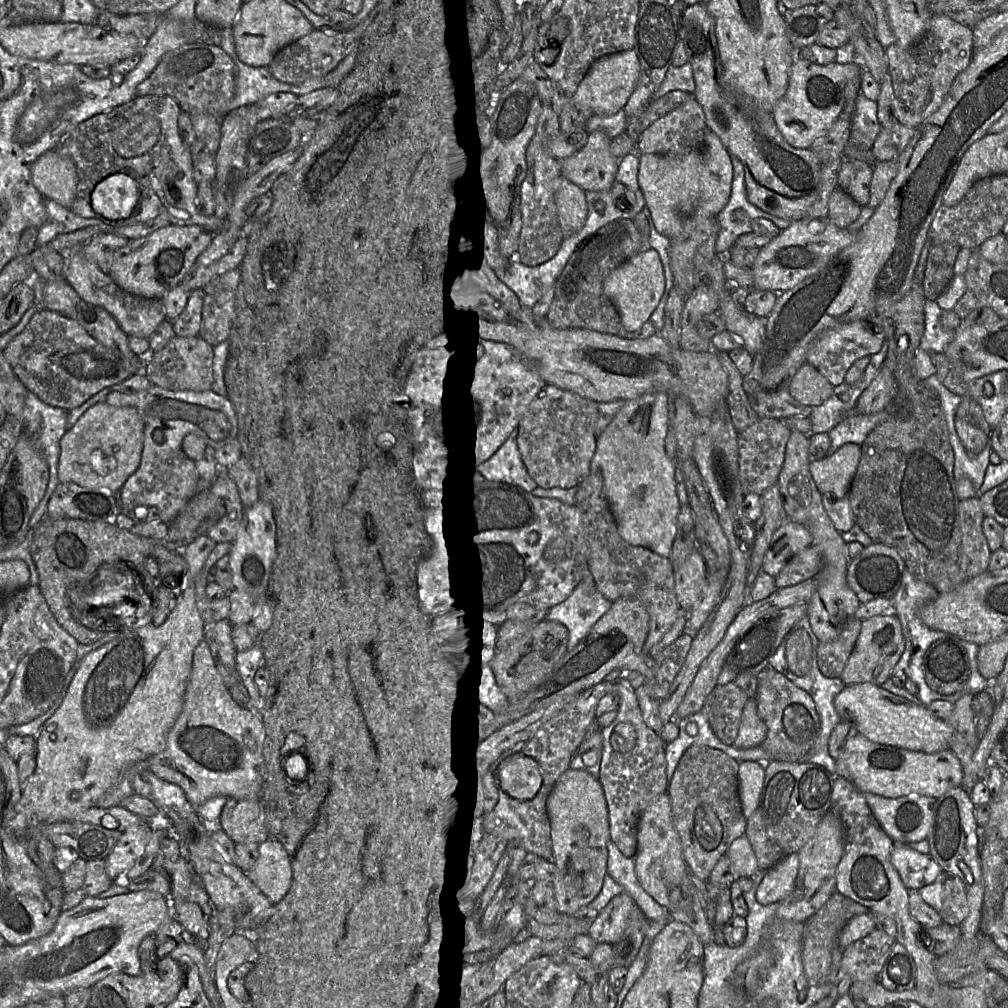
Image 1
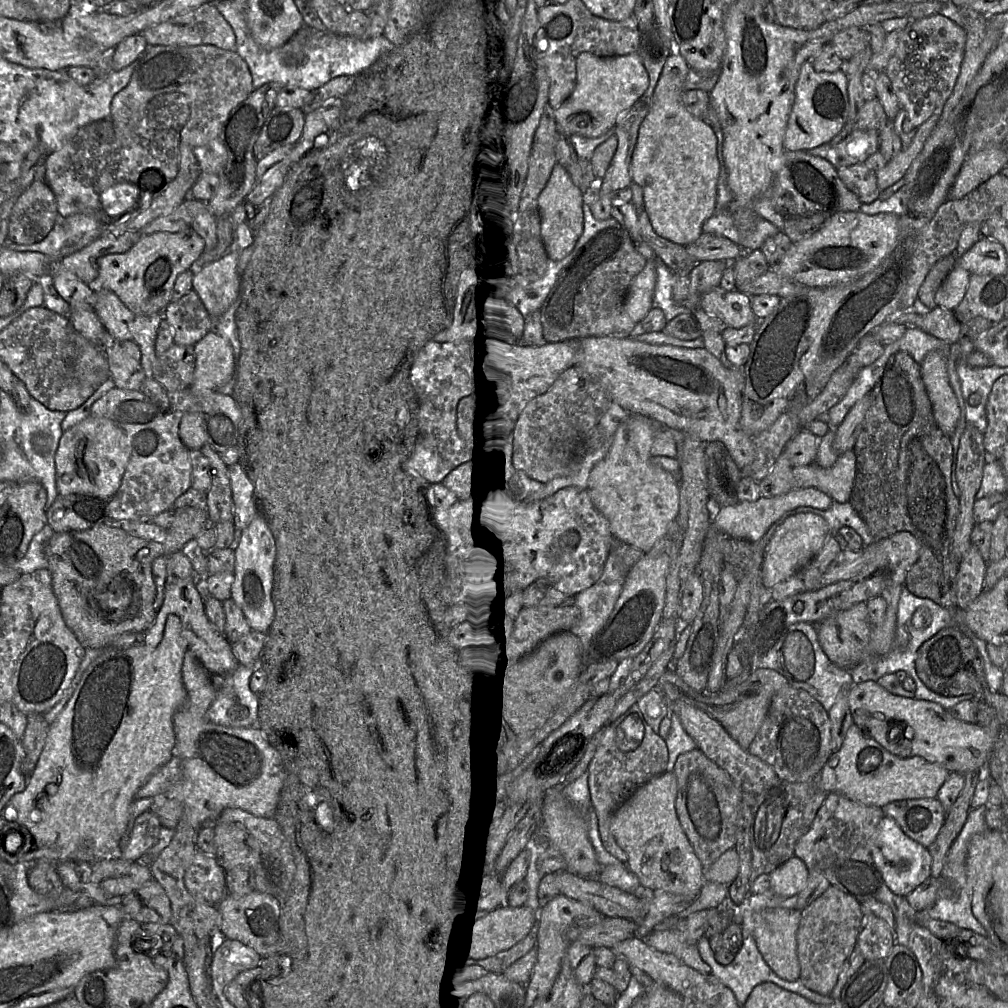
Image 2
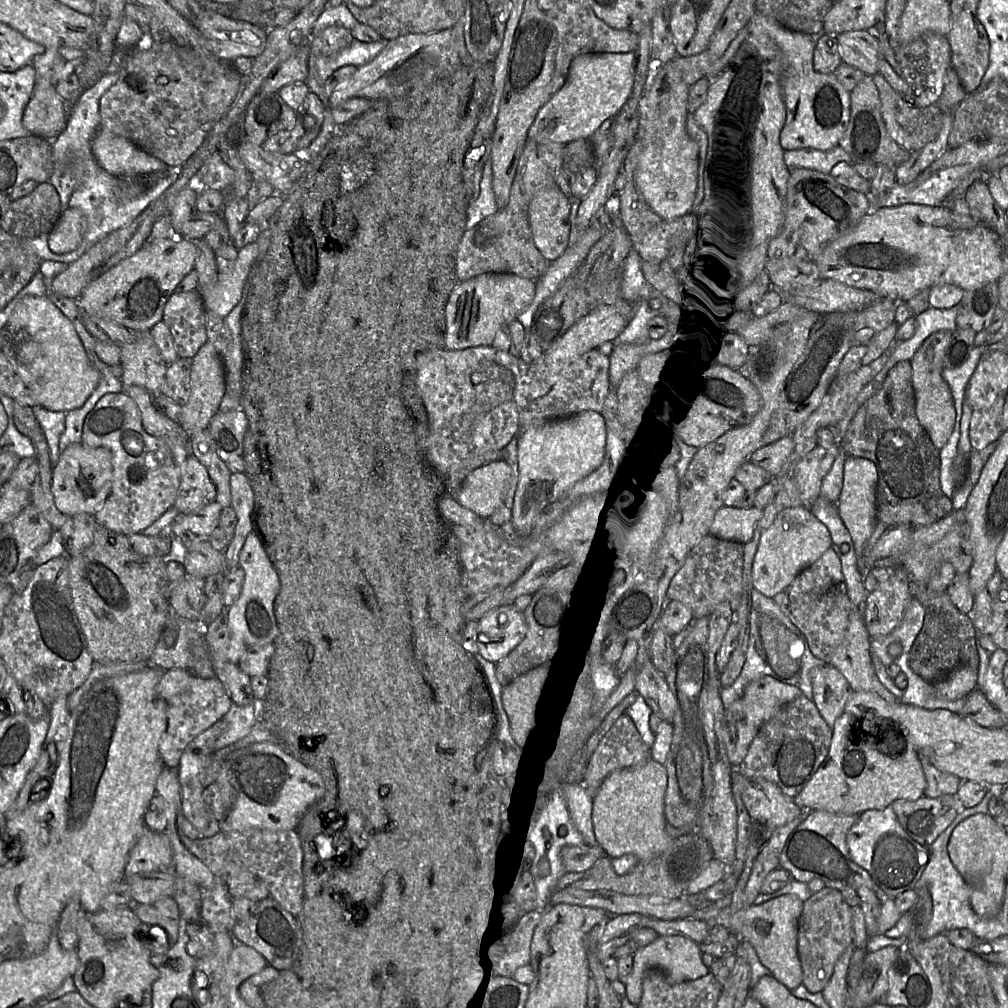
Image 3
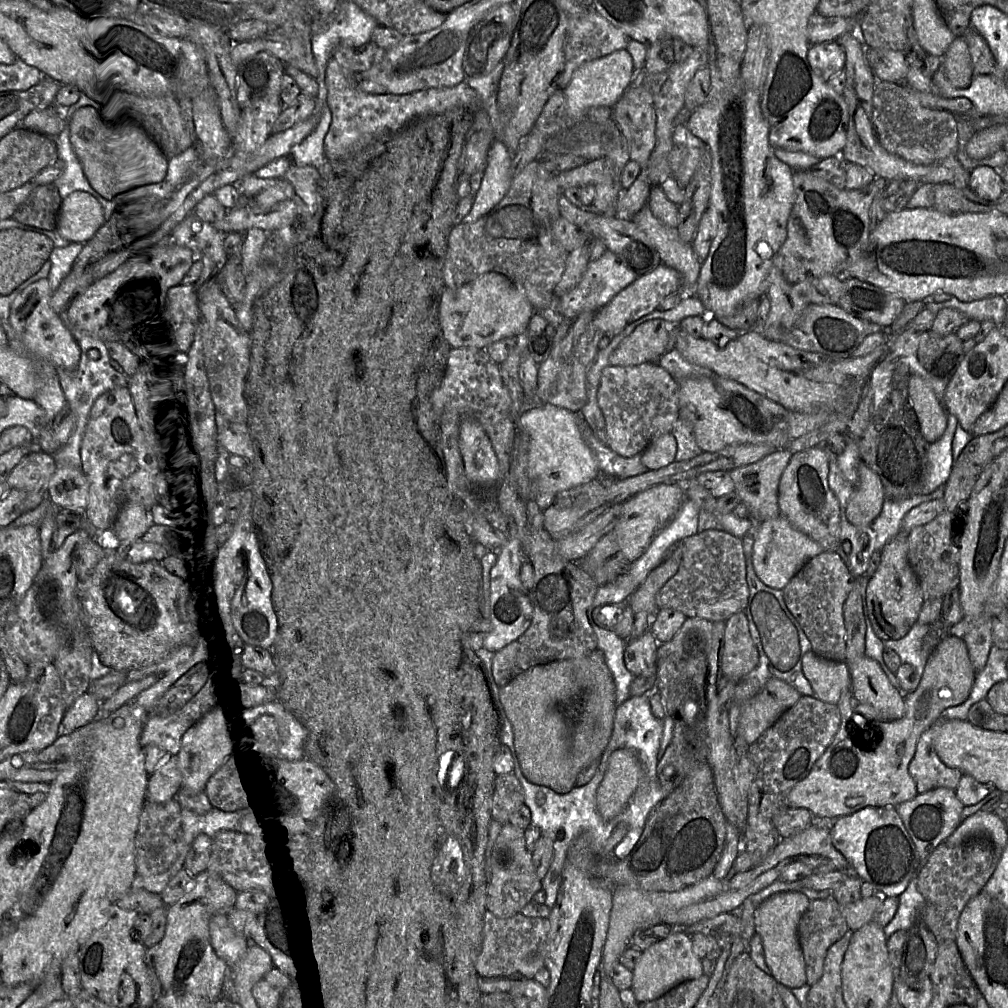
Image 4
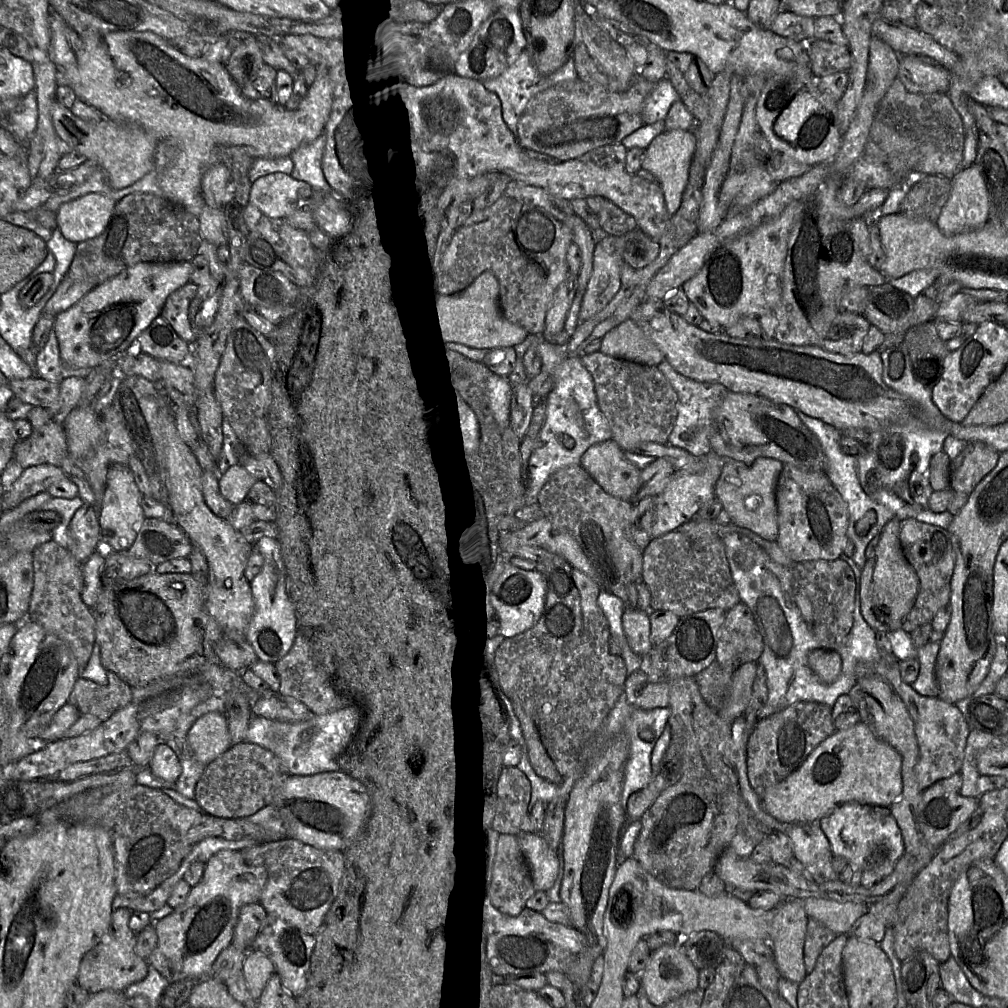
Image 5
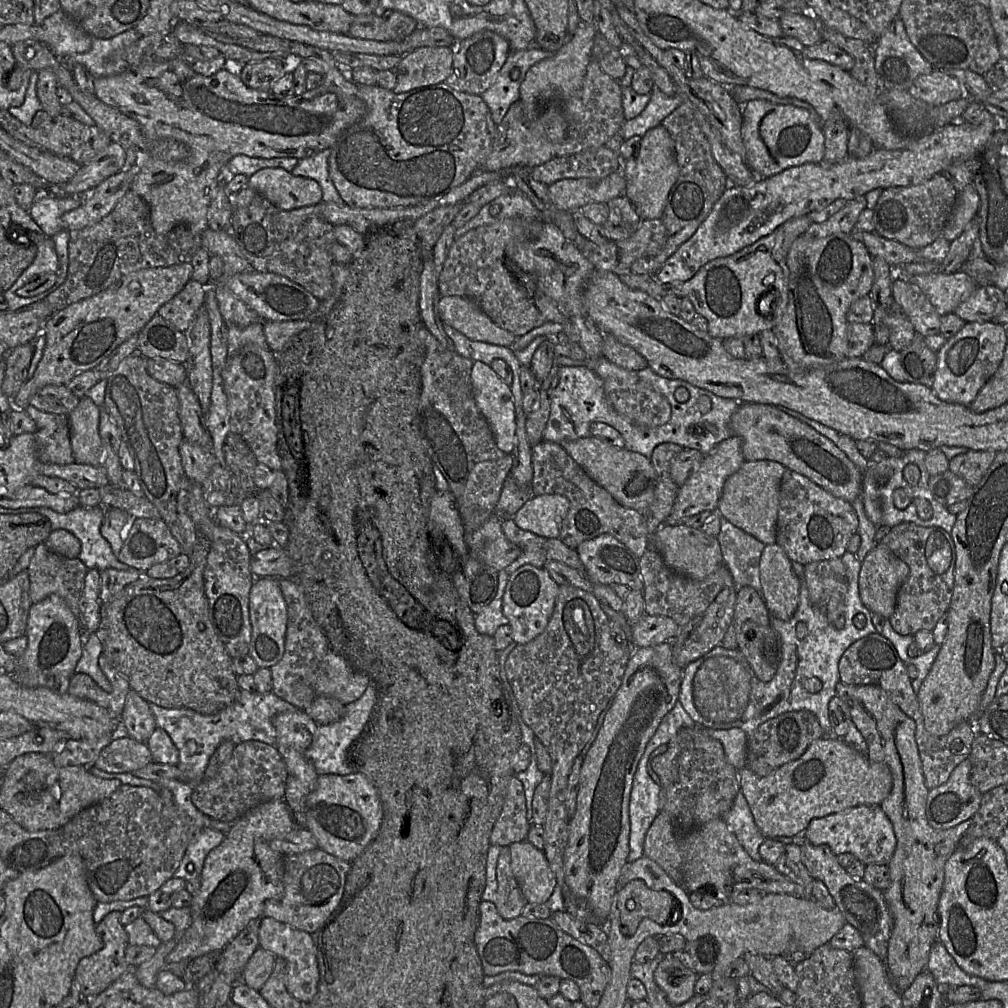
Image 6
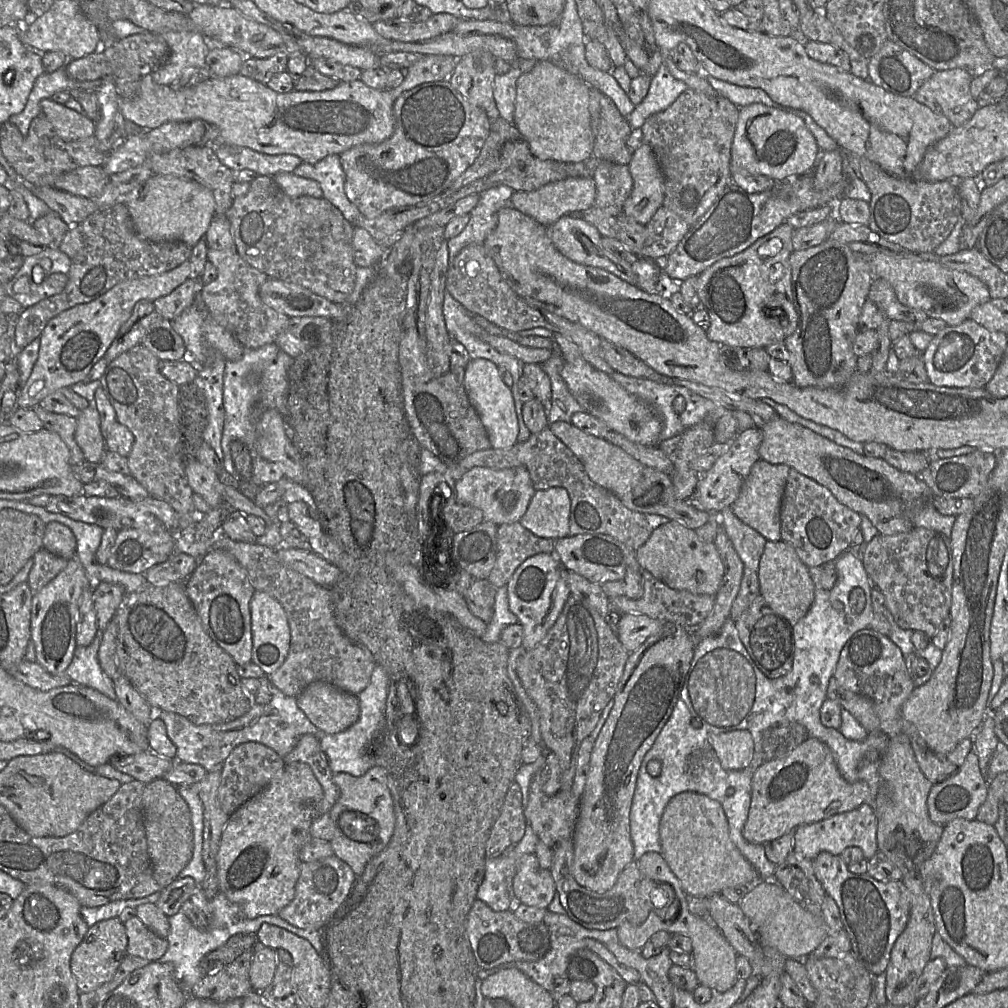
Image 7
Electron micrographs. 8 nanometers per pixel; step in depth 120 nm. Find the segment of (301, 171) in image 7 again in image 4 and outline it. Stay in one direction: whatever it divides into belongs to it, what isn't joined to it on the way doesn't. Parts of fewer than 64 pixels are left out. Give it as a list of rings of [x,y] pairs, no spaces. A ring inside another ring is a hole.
[[[320,104],[319,120],[314,130],[302,142],[293,147],[290,157],[298,166],[313,166],[320,173],[322,180],[329,180],[335,174],[332,164],[324,151],[324,139],[329,131],[332,115],[329,107]]]

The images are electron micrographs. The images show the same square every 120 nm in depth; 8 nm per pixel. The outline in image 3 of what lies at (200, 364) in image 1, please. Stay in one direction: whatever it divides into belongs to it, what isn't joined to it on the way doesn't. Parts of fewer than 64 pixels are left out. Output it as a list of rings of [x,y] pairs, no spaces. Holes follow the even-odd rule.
[[[178,357],[168,364],[164,381],[160,391],[183,405],[187,402],[190,394],[192,359]]]

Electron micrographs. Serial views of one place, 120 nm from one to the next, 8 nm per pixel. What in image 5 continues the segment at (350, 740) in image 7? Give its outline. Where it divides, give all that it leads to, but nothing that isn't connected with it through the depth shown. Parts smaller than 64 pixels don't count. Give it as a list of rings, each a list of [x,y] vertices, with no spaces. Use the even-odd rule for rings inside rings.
[[[348,704],[332,712],[313,715],[299,722],[272,720],[253,716],[245,734],[245,742],[262,746],[273,752],[283,768],[292,775],[313,775],[340,770],[337,758],[353,731],[361,726],[364,710],[358,704]]]

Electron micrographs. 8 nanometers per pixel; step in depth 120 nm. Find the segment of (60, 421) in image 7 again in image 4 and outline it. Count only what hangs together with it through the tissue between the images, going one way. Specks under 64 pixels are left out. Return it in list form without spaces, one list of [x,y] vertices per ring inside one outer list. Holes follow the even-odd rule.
[[[39,449],[31,450],[17,463],[6,481],[9,489],[24,492],[23,512],[34,509],[47,494],[47,483],[57,468],[53,455]]]

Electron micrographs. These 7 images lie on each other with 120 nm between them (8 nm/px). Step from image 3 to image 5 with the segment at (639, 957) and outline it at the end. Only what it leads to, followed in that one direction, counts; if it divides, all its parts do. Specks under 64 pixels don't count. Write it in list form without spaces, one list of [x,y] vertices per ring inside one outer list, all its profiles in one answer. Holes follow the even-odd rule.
[[[680,943],[663,946],[652,952],[647,966],[641,972],[641,990],[650,1003],[661,1007],[699,988],[699,972]]]

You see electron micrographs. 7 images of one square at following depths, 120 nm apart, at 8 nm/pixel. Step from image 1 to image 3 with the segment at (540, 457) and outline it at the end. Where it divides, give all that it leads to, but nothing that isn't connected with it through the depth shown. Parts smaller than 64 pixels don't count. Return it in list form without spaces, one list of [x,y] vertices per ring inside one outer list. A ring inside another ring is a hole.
[[[593,349],[567,362],[559,371],[548,393],[533,400],[520,413],[520,431],[547,421],[565,419],[584,411],[600,413],[608,394],[613,391],[609,380],[609,353]]]

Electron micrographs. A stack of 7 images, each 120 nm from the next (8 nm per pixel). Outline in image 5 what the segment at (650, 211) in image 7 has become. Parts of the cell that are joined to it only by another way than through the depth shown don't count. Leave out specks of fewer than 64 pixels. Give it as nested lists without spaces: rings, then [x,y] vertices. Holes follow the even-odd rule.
[[[664,130],[652,140],[645,150],[642,170],[650,172],[657,179],[670,215],[673,215],[681,204],[682,195],[689,180],[695,146],[696,139],[692,131]]]

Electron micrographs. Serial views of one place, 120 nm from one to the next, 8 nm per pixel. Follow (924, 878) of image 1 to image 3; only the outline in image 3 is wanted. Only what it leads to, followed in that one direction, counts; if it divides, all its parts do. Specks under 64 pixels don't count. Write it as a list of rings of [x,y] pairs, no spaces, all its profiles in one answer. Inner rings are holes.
[[[891,805],[861,813],[847,833],[846,842],[852,859],[868,871],[883,894],[890,898],[914,888],[930,857],[929,849],[904,831]]]

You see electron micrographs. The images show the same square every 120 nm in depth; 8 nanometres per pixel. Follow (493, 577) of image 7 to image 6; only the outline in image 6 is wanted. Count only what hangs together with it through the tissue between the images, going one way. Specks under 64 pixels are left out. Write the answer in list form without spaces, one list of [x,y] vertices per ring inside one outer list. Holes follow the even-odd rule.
[[[513,517],[505,518],[502,521],[502,530],[506,538],[521,549],[520,556],[504,569],[507,575],[511,575],[515,570],[527,564],[537,568],[544,566],[547,561],[544,550],[546,538],[521,529]]]

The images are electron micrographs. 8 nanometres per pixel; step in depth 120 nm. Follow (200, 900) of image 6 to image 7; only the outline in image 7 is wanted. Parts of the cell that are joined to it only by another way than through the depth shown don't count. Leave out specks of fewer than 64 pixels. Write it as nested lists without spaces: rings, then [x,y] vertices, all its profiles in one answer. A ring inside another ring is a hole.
[[[303,762],[289,763],[265,788],[229,816],[216,857],[218,886],[230,901],[240,905],[246,918],[277,915],[293,900],[300,875],[300,851],[313,838],[311,825],[319,816],[323,797],[323,788],[310,766]]]

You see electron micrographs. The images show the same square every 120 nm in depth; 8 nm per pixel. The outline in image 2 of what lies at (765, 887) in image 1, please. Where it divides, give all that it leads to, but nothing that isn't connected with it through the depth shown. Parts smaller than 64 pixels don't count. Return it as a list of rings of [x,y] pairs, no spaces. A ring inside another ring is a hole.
[[[793,855],[769,874],[769,889],[783,897],[797,895],[805,887],[808,873],[805,863]]]

